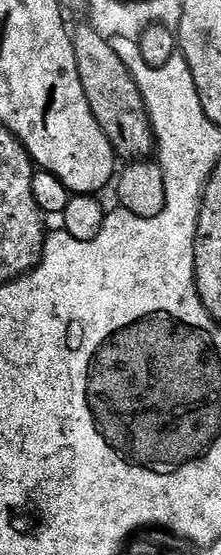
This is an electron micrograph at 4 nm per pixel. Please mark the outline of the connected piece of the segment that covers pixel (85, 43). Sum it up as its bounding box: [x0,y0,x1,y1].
[70,23,154,159]

